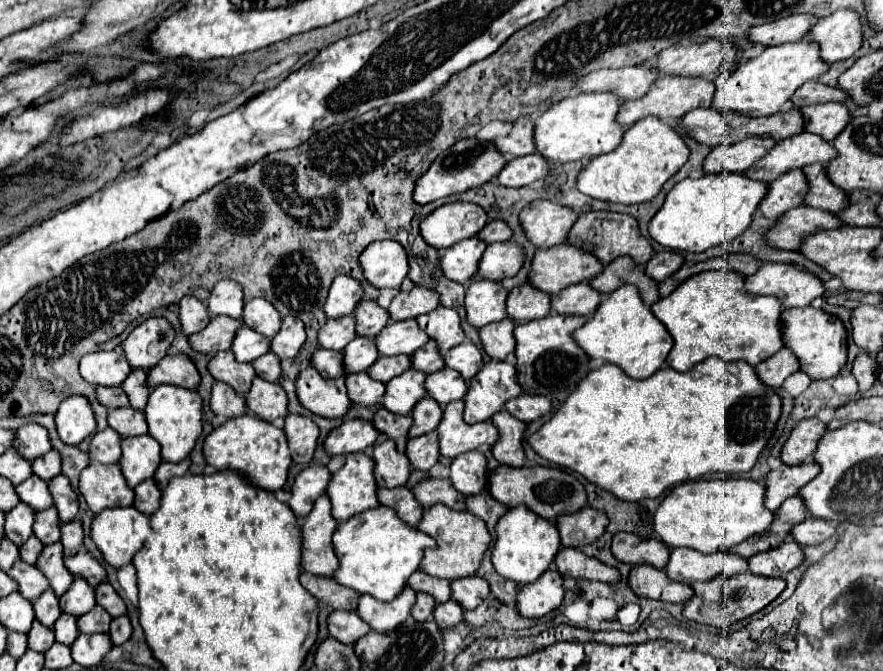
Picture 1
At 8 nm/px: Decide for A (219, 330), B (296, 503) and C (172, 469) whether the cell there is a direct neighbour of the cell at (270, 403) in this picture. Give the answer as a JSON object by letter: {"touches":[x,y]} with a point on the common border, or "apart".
{"A":"apart","B":"apart","C":"apart"}

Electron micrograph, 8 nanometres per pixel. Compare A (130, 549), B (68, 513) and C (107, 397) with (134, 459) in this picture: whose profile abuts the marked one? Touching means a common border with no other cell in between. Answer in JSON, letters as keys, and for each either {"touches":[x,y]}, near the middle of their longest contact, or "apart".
{"A":"apart","B":"apart","C":"apart"}

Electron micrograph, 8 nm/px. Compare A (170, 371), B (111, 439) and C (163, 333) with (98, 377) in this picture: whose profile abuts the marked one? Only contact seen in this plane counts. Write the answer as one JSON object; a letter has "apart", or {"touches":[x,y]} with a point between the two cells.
{"A":"apart","B":"apart","C":{"touches":[126,357]}}

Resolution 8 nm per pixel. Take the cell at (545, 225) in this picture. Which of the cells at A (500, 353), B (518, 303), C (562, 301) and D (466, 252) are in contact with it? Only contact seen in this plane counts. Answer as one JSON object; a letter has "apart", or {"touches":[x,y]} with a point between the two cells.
{"A":"apart","B":"apart","C":"apart","D":"apart"}

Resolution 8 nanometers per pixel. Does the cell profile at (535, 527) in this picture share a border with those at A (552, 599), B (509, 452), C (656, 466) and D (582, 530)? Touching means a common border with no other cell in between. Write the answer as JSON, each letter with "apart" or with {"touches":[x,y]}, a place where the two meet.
{"A":{"touches":[537,578]},"B":"apart","C":"apart","D":{"touches":[559,533]}}

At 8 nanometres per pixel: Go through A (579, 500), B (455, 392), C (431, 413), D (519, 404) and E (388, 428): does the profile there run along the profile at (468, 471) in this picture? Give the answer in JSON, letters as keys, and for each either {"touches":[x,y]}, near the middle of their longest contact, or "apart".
{"A":{"touches":[487,480]},"B":"apart","C":"apart","D":"apart","E":"apart"}

